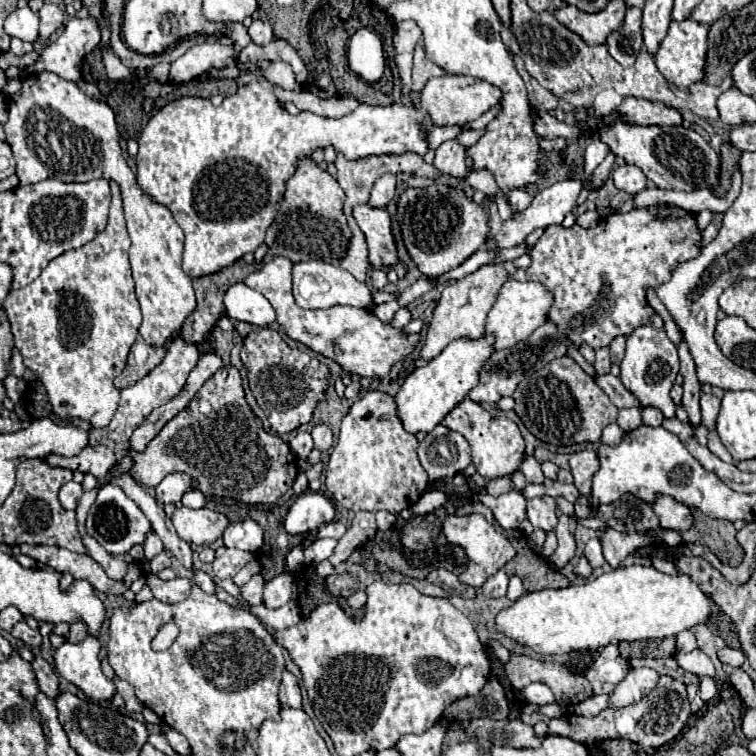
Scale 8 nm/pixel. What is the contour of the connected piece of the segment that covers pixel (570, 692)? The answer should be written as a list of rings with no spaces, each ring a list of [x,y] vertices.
[[[511,654],[509,662],[505,664],[505,674],[517,690],[533,682],[547,684],[561,706],[577,704],[593,694],[585,676],[569,672],[559,662],[543,662],[525,654]]]

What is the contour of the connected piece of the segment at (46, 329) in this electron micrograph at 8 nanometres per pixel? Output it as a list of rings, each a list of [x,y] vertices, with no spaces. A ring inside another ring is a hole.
[[[111,182],[111,212],[109,222],[101,234],[95,236],[89,244],[63,252],[59,258],[51,260],[49,266],[35,278],[31,284],[11,290],[5,298],[3,310],[7,312],[11,334],[15,346],[19,348],[23,362],[29,370],[37,374],[37,380],[45,386],[53,412],[59,418],[83,418],[93,424],[93,428],[109,426],[117,404],[119,404],[119,388],[113,386],[115,376],[119,376],[127,364],[127,354],[131,344],[135,342],[141,326],[141,310],[133,288],[131,268],[129,268],[129,246],[131,240],[125,230],[125,218],[121,208],[121,192],[115,182]],[[79,304],[85,306],[85,332],[79,332]]]

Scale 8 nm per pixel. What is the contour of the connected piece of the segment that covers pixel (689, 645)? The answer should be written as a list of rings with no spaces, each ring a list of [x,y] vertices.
[[[685,630],[677,636],[677,650],[679,652],[691,652],[697,648],[697,640],[695,640],[695,634],[691,630]]]

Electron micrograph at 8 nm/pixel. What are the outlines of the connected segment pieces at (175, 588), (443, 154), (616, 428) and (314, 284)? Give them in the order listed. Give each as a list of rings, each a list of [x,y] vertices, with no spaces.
[[[147,574],[147,586],[151,588],[153,596],[161,602],[181,602],[189,592],[191,592],[191,582],[185,578],[175,578],[171,582],[163,582],[161,578],[157,578],[155,574]]]
[[[447,140],[435,150],[435,168],[441,174],[451,174],[459,178],[467,178],[473,168],[473,160],[467,156],[467,148],[457,140]]]
[[[609,424],[605,430],[603,430],[603,436],[601,436],[601,442],[603,444],[609,444],[609,446],[617,446],[623,438],[623,430],[619,424]]]
[[[307,260],[293,264],[293,294],[295,294],[295,302],[301,308],[309,308],[309,310],[331,308],[337,304],[367,308],[371,304],[371,290],[365,284],[357,282],[343,268],[337,268],[323,260]]]

